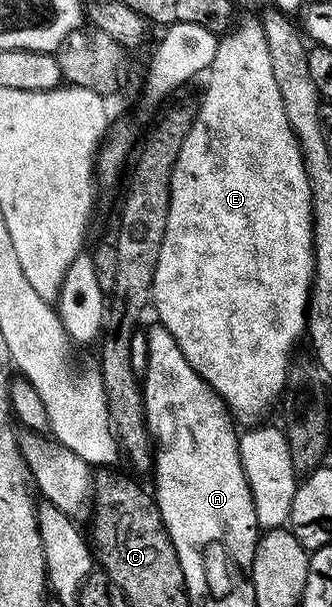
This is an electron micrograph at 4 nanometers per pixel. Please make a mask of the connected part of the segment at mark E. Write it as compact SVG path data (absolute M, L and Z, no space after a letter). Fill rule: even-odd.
M250 18L243 26L235 25L225 36L219 37L216 60L212 60L208 77L205 79L206 91L198 102L198 117L195 118L188 136L180 144L180 152L170 173L170 203L166 217L164 240L160 244L160 256L156 260L156 272L152 280L150 296L152 310L158 313L157 321L180 344L184 360L196 368L196 372L213 388L226 403L231 419L239 427L254 428L267 421L266 413L279 405L286 393L286 377L290 363L295 357L294 345L303 341L308 330L308 307L310 288L314 284L314 236L311 217L311 194L309 177L306 175L305 160L298 138L285 116L284 103L280 90L272 76L272 60L269 58L268 44L259 19Z

